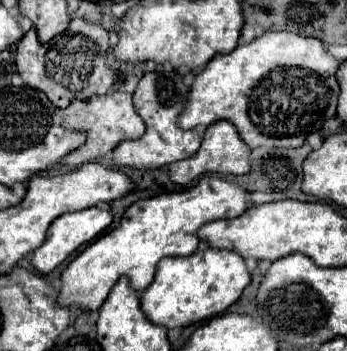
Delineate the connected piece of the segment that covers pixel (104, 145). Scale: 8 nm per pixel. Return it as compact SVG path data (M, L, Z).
M114 92L104 96L94 96L82 102L72 102L66 110L62 110L62 126L68 130L82 130L86 132L86 144L74 150L70 156L66 156L60 164L78 168L86 162L92 162L104 154L108 154L112 148L116 148L122 140L138 140L144 134L144 122L136 114L132 106L132 94L126 92Z

